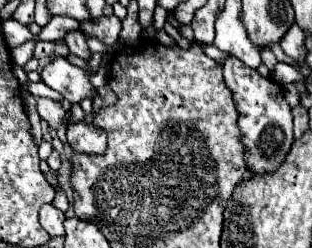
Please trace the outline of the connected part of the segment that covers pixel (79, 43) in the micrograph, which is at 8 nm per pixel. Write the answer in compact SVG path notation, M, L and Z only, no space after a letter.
M69 31L69 33L65 35L65 41L67 41L67 47L69 47L69 51L71 51L73 55L77 55L77 57L81 57L81 59L85 59L85 61L91 59L91 51L89 51L89 47L87 47L87 43L85 43L85 37L83 37L79 31Z

